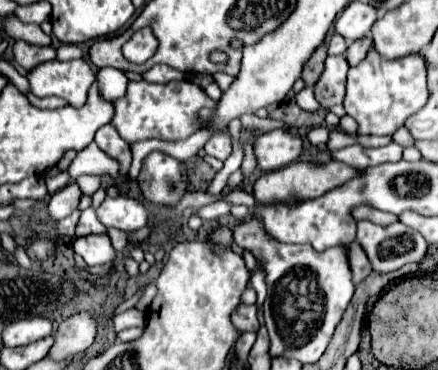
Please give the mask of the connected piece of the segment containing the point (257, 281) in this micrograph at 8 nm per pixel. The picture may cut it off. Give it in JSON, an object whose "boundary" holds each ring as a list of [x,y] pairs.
{"boundary":[[[256,266],[256,272],[254,272],[254,276],[252,276],[252,286],[254,286],[254,290],[258,292],[258,302],[256,302],[256,306],[262,308],[264,298],[266,298],[266,284],[264,284],[264,274],[262,274],[260,266]]]}

